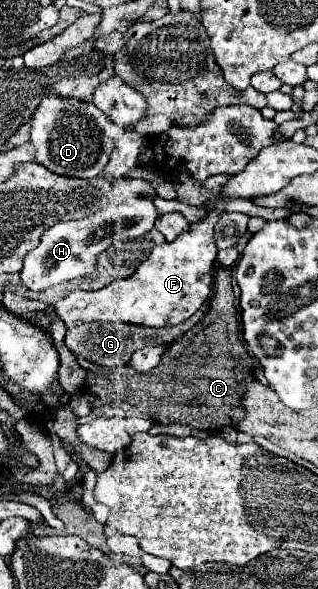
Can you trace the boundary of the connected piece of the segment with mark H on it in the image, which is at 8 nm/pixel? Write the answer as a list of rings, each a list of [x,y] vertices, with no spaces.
[[[126,178],[118,180],[112,184],[112,200],[102,212],[86,216],[82,220],[58,222],[52,228],[48,228],[42,234],[40,244],[24,256],[24,268],[20,272],[22,284],[32,292],[40,294],[58,282],[88,276],[96,270],[98,254],[104,252],[112,242],[138,238],[150,232],[154,228],[158,212],[156,206],[152,204],[152,198],[144,196],[144,192],[148,194],[154,192],[154,188],[144,180],[126,180]]]

